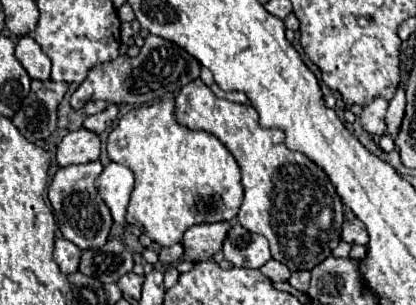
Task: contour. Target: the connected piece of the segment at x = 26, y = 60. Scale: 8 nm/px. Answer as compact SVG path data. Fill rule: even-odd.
M22 35L16 39L16 59L24 65L32 79L48 81L50 79L50 59L38 47L38 43L30 35Z

